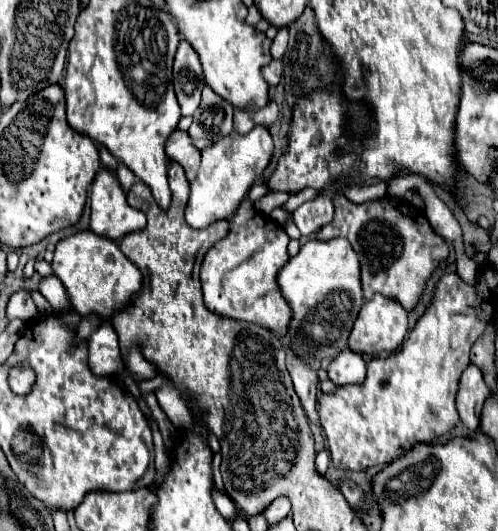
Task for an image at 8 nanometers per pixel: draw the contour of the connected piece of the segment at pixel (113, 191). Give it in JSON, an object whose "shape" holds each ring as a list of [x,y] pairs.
{"shape":[[[101,169],[91,187],[91,231],[111,241],[121,241],[125,235],[141,231],[145,215],[133,209],[113,171]]]}

